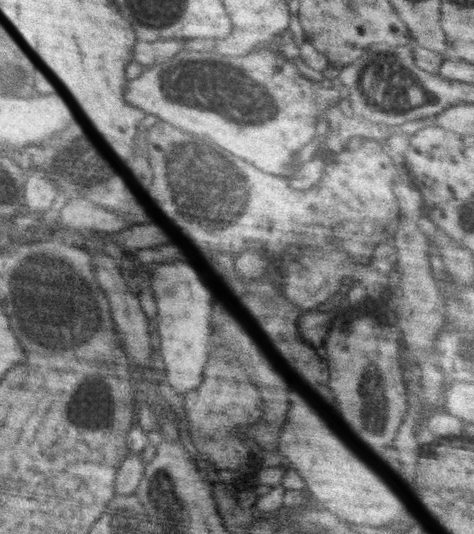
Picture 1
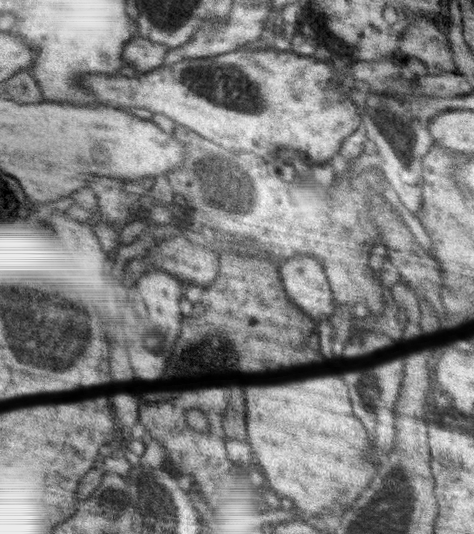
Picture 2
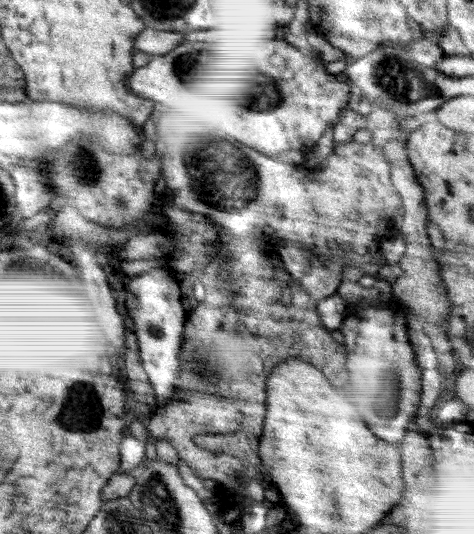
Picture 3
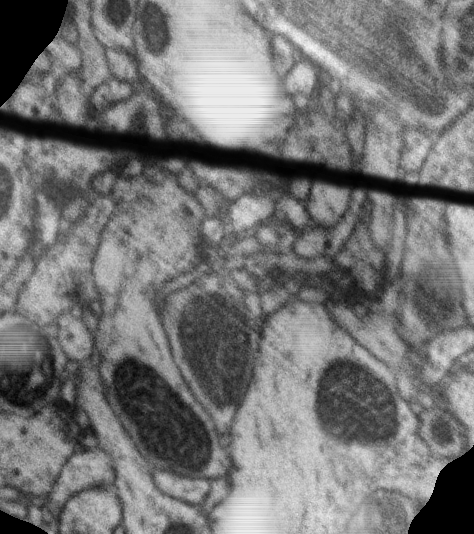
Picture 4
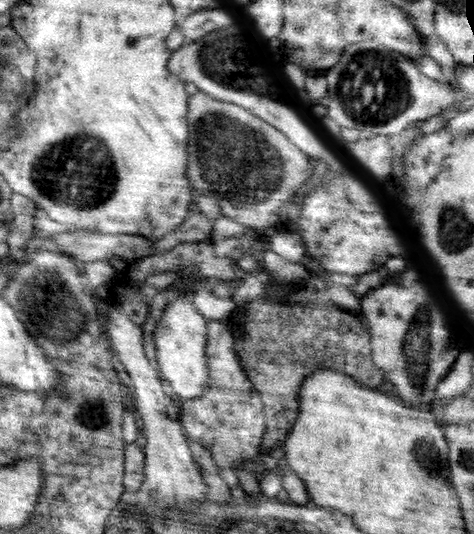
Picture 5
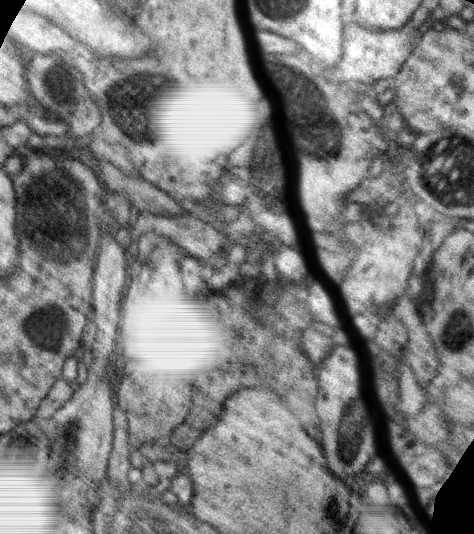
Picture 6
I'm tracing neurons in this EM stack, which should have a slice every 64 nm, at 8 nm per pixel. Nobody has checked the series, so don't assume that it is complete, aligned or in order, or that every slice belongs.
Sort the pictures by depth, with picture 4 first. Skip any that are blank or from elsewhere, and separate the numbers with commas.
4, 5, 6, 1, 3, 2

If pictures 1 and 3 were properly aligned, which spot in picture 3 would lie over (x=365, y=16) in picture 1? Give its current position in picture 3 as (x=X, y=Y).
(x=373, y=9)

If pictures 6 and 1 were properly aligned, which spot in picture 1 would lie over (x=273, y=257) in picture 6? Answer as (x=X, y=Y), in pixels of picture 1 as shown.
(x=230, y=272)

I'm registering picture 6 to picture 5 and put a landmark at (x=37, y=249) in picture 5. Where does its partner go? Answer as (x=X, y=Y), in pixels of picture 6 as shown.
(x=73, y=159)

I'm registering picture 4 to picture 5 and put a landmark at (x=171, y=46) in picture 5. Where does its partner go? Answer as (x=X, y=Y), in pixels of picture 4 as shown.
(x=227, y=484)

